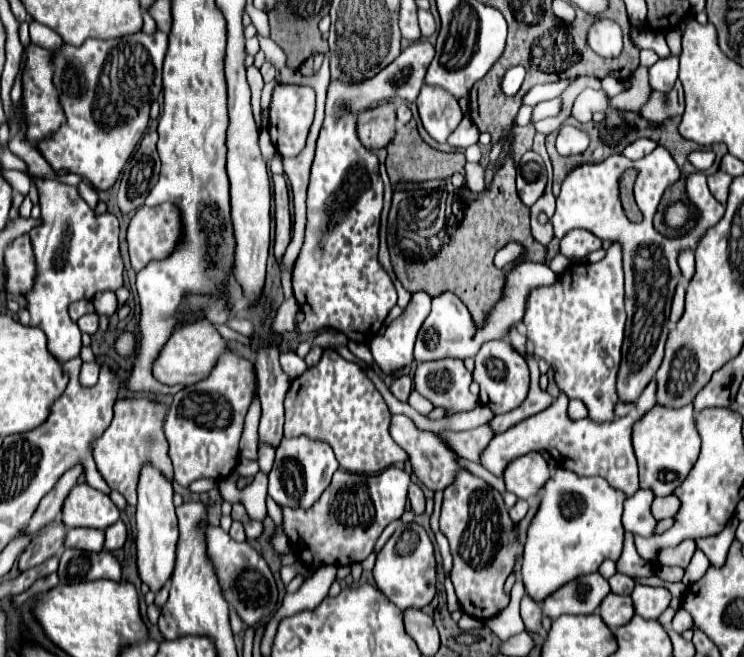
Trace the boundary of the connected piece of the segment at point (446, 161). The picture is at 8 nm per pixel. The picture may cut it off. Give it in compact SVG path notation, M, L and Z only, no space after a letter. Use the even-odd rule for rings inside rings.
M414 119L396 131L396 137L390 141L390 145L386 149L388 149L386 171L388 171L392 185L396 185L396 183L422 183L422 181L430 181L430 179L448 179L454 173L464 173L464 163L466 163L464 153L460 153L460 151L442 153L442 151L436 151L430 145L426 145L422 141L422 137L418 135Z

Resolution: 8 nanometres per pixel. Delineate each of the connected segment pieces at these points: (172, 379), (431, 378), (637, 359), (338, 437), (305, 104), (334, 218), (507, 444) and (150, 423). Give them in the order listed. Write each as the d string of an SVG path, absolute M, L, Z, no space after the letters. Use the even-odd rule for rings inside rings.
M198 319L198 321L182 323L170 335L168 345L162 347L160 355L152 365L152 373L164 385L190 385L204 379L224 351L226 351L226 343L210 321Z
M440 359L440 361L418 363L416 375L414 375L414 389L436 407L444 407L448 413L460 411L460 409L454 409L456 403L474 403L474 407L478 405L478 399L468 389L470 383L472 383L472 373L464 367L460 359Z
M656 147L650 155L646 155L642 159L642 163L626 159L624 155L612 155L612 157L608 157L602 163L580 165L574 171L570 171L568 177L564 179L562 191L560 191L558 199L556 199L556 213L552 217L554 237L558 237L558 239L562 239L570 229L588 229L590 233L594 233L602 241L612 241L612 243L620 243L622 245L622 261L624 261L624 275L626 275L626 315L628 315L628 321L626 321L626 339L624 339L624 345L622 345L622 363L620 363L620 371L618 371L618 395L620 395L622 401L628 401L628 403L632 403L632 401L636 401L640 397L644 387L656 375L656 371L658 371L658 367L662 363L662 357L664 357L664 343L666 343L666 337L668 337L666 321L668 321L668 315L670 315L670 303L672 303L672 297L674 297L674 289L676 289L676 285L680 281L680 267L678 267L678 261L676 261L678 259L678 251L684 249L684 247L696 247L698 239L706 233L706 229L716 225L722 219L722 215L724 215L724 205L718 203L712 197L712 193L710 193L710 189L706 185L706 177L702 177L702 173L692 173L692 175L688 175L686 183L688 183L690 205L696 209L698 217L696 217L696 225L690 231L680 233L678 237L664 237L662 233L658 233L654 229L654 225L634 225L632 221L628 221L624 211L622 211L622 205L620 205L619 177L624 173L624 169L628 169L628 167L646 171L644 169L646 163L652 165L652 169L654 167L666 167L668 175L670 175L672 165L674 165L674 169L678 169L674 159L672 159L672 155L664 147Z
M324 349L318 365L308 367L300 377L292 379L286 399L284 399L284 415L286 415L284 437L308 435L310 439L320 439L320 441L328 443L334 449L340 469L344 469L348 473L368 473L368 475L380 473L398 461L406 461L406 457L408 457L392 441L392 437L388 433L388 425L390 425L392 415L390 415L382 395L376 391L376 387L372 385L368 375L356 363L346 361L334 349Z
M276 85L270 105L270 135L280 155L284 157L296 157L304 145L306 135L314 119L314 89L312 87L300 87L300 85Z
M412 43L408 45L396 61L392 61L386 69L382 69L374 79L362 81L358 85L342 85L330 83L328 99L326 99L326 119L316 143L316 157L312 163L310 183L308 183L308 213L306 213L306 233L304 245L298 253L292 271L294 297L306 315L302 323L298 323L300 333L308 333L320 327L332 327L344 333L348 339L356 343L368 345L378 329L382 327L388 311L396 305L396 289L388 277L388 273L378 263L378 229L380 229L380 211L382 211L382 193L384 185L378 173L378 157L368 151L356 135L356 117L370 107L374 101L400 97L408 103L416 101L420 87L424 85L424 75L434 57L432 43Z
M560 395L548 409L538 415L532 415L520 421L516 427L510 427L506 433L496 435L488 447L480 453L480 465L490 473L502 477L504 467L530 451L550 451L550 455L564 467L584 477L604 477L612 489L618 489L626 495L634 495L638 487L638 465L632 449L632 425L630 415L620 417L612 423L594 423L592 419L572 421L566 413L568 397Z
M146 397L118 399L114 405L114 419L110 427L94 443L94 461L98 465L98 471L102 473L110 489L116 489L120 495L124 495L128 505L136 505L136 485L140 477L140 467L144 467L144 463L152 463L152 467L160 469L172 481L173 466L166 455L168 443L162 433L162 423L166 415L168 405L164 403L150 401Z

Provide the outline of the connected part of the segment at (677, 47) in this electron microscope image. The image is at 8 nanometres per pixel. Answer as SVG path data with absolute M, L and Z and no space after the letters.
M674 30L668 33L665 38L671 54L679 56L681 53L681 33L678 30Z

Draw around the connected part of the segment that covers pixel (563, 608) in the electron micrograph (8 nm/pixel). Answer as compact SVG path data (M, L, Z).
M600 573L582 575L572 583L566 583L542 603L544 615L550 619L558 619L564 613L570 615L590 615L596 613L602 599L610 593L608 581Z

